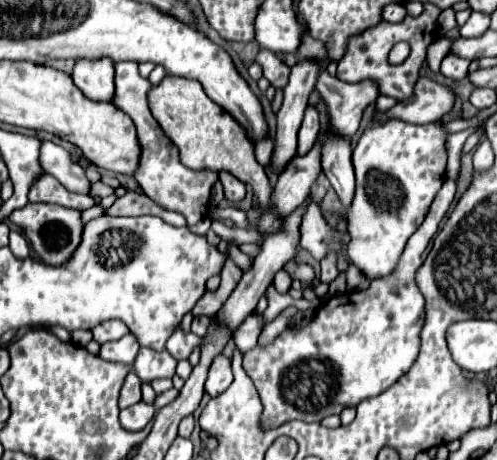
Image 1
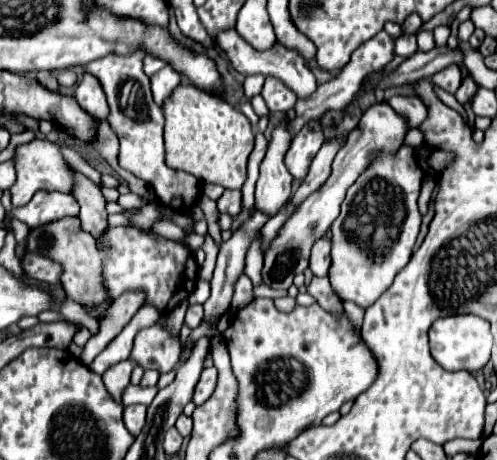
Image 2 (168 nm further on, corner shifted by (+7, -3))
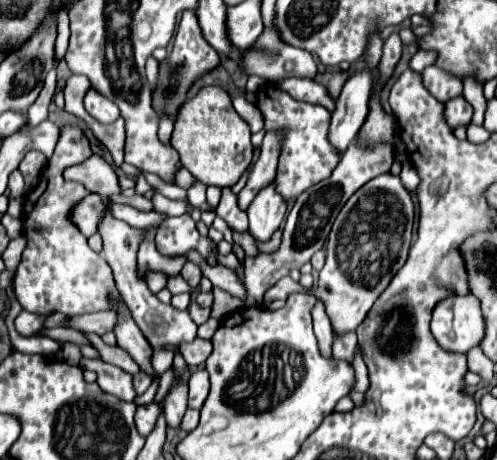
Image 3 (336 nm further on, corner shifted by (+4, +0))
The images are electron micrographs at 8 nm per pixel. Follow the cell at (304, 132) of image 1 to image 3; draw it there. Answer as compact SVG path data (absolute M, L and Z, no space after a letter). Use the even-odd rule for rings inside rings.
M271 82L259 90L257 100L259 110L265 118L265 130L285 130L285 142L279 156L279 170L277 170L277 192L285 198L297 198L309 186L327 178L339 162L339 154L327 140L329 130L329 116L331 112L323 106L297 102L289 94L277 90Z

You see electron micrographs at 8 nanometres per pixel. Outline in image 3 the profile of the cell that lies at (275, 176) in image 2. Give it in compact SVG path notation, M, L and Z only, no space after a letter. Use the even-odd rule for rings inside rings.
M275 180L267 186L261 188L251 206L247 208L249 216L249 232L257 240L269 240L271 234L281 226L283 218L287 212L287 202L279 192L275 192Z

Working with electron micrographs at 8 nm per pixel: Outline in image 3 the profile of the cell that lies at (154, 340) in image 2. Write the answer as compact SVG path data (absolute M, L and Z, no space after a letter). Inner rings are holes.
M103 198L103 220L99 220L99 234L103 238L103 258L107 260L107 264L111 266L113 270L113 280L115 280L115 286L119 290L119 294L123 296L125 304L131 308L131 314L133 314L133 320L137 322L137 326L141 328L143 336L147 336L147 342L151 344L153 350L163 350L163 348L175 348L175 346L181 346L183 342L191 342L195 336L197 336L197 324L191 320L189 312L187 310L177 310L173 308L171 304L161 304L153 294L151 290L147 288L147 284L143 280L137 278L137 272L135 272L135 262L137 262L137 250L139 250L139 244L143 242L143 236L145 232L139 230L139 228L133 228L129 226L127 222L121 222L121 220L115 220L111 216L111 204L107 204L109 198Z

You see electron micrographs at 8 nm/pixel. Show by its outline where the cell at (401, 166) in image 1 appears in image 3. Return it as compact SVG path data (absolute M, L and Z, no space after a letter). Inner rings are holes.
M391 172L369 180L341 208L325 246L327 262L319 272L319 284L313 292L325 304L333 332L345 334L365 320L383 288L407 262L413 222L415 204L411 192Z

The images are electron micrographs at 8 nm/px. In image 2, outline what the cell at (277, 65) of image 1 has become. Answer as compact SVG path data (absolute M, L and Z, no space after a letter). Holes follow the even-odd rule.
M266 79L260 95L264 97L270 111L286 113L296 103L296 93L290 87L286 87L284 83L280 83L280 79Z

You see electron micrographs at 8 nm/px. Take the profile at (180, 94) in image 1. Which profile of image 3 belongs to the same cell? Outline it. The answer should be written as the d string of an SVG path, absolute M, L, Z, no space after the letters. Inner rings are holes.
M219 86L201 88L193 98L187 100L187 104L183 104L183 108L179 108L171 146L179 152L181 166L207 186L235 186L253 158L249 124L235 112L229 94ZM239 154L243 160L237 164Z

